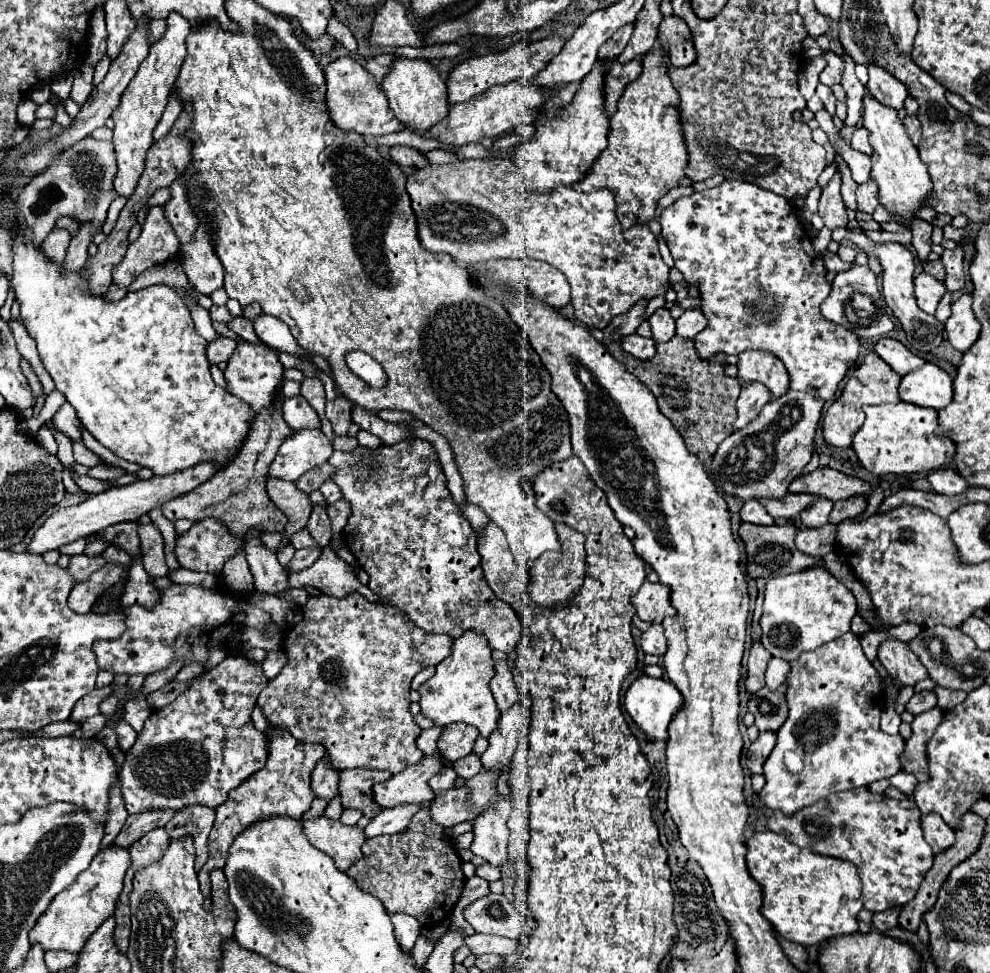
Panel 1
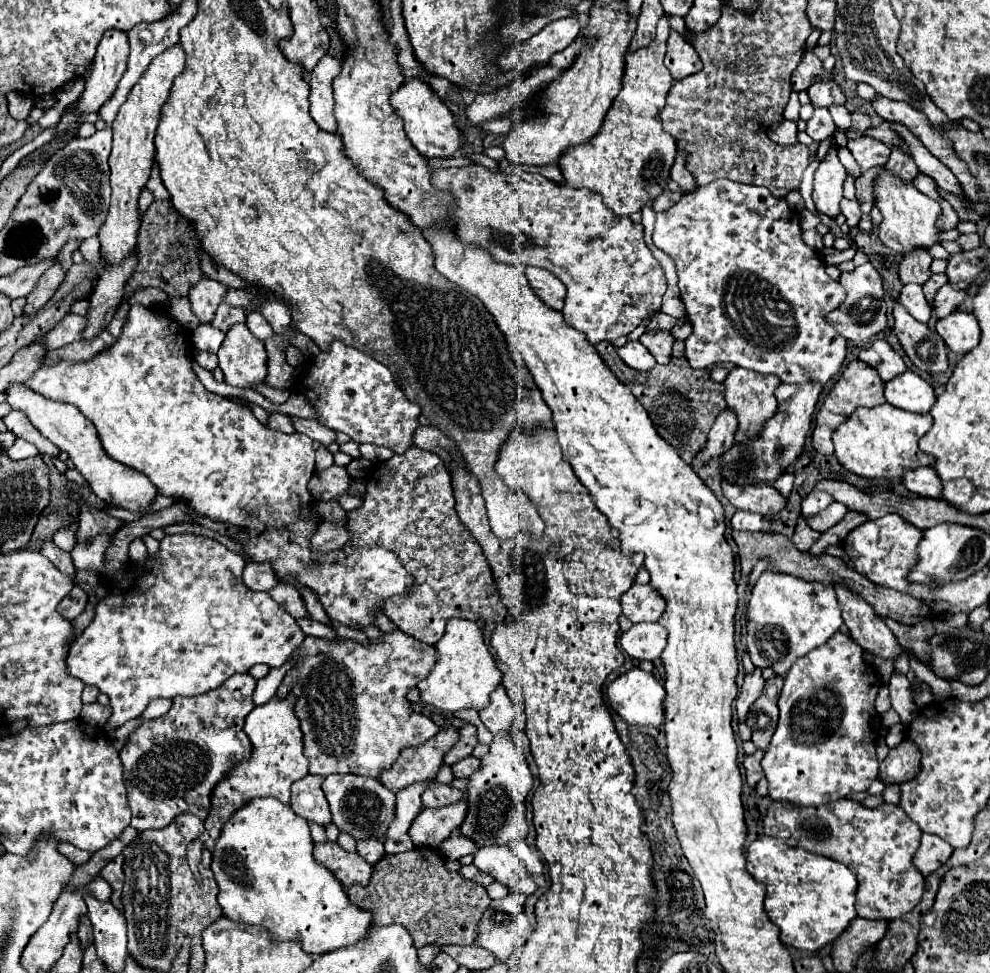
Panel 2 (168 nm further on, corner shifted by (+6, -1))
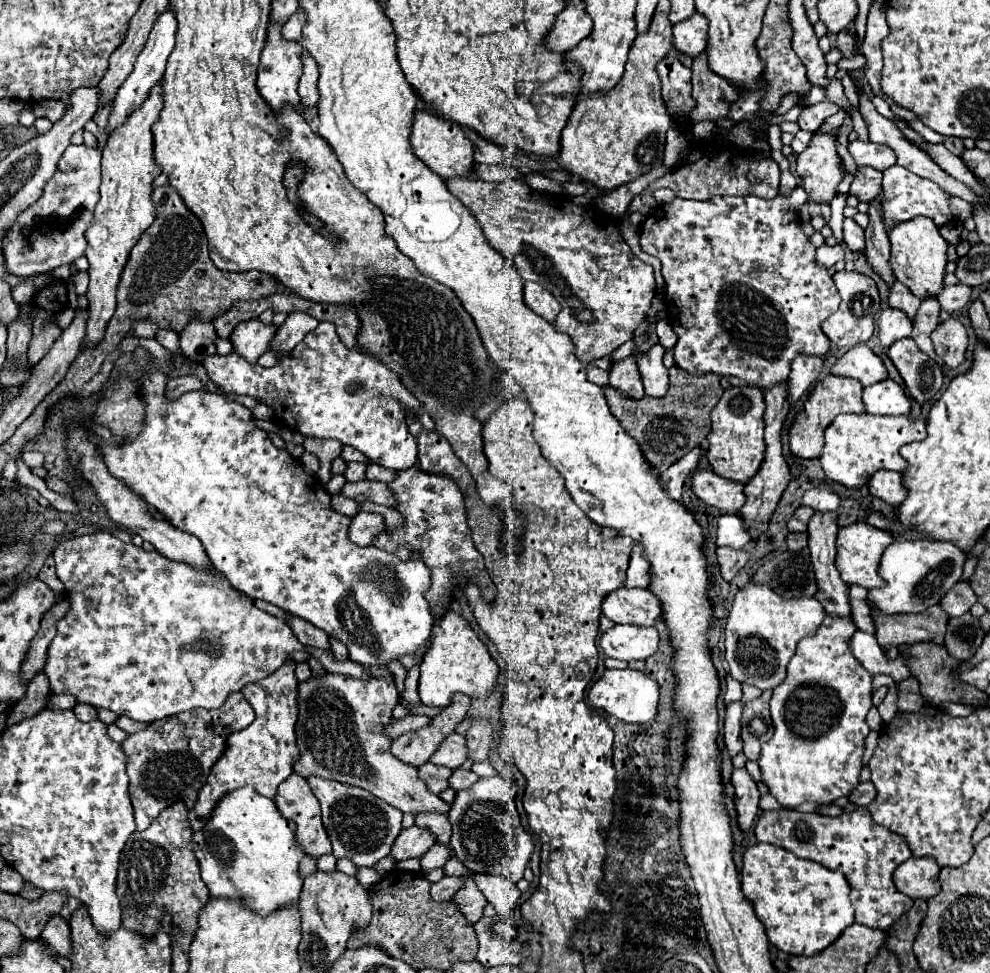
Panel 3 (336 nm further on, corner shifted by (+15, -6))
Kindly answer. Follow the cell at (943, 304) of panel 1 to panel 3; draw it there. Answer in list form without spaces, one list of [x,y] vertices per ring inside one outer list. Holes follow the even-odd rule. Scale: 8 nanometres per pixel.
[[[952,285],[952,287],[944,287],[936,299],[940,301],[942,311],[960,311],[970,303],[970,287],[968,285]]]

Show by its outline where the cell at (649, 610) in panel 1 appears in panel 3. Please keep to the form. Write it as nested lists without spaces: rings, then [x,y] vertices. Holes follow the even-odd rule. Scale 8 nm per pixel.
[[[620,587],[612,591],[604,603],[602,613],[622,625],[654,625],[660,615],[660,603],[648,589]]]

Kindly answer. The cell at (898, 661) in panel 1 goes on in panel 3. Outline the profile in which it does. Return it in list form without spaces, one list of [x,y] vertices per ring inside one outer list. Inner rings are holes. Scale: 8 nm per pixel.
[[[816,511],[814,517],[808,523],[808,547],[810,547],[812,567],[814,567],[814,575],[816,575],[816,583],[818,583],[818,591],[816,591],[814,597],[824,605],[824,609],[828,611],[830,617],[850,617],[852,619],[850,591],[848,591],[848,585],[840,579],[838,569],[834,565],[834,559],[836,559],[836,533],[838,533],[836,511],[828,511],[828,513]]]

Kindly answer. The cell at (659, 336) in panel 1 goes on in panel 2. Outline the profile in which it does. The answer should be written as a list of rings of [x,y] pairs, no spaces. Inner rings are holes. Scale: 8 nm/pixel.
[[[645,332],[639,342],[655,356],[657,364],[667,364],[675,338],[671,332]]]

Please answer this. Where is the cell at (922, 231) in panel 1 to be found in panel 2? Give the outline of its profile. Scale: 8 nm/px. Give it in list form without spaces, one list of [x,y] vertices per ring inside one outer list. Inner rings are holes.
[[[917,252],[913,256],[905,256],[897,268],[901,284],[915,282],[915,284],[923,286],[931,276],[931,270],[929,270],[931,262],[933,262],[933,258],[929,252]]]

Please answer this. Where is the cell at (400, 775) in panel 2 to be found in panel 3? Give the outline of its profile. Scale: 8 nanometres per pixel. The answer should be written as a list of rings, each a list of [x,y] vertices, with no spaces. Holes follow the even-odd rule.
[[[460,693],[454,695],[452,703],[438,717],[434,717],[430,727],[404,733],[396,741],[392,741],[392,755],[416,767],[424,765],[430,759],[430,755],[440,747],[440,743],[464,719],[468,707],[470,707],[470,699],[466,695],[460,695]]]

